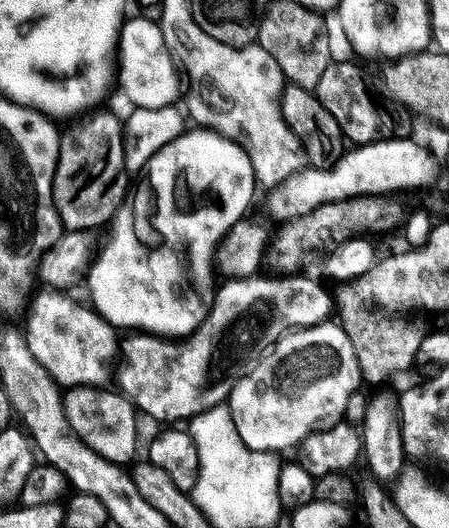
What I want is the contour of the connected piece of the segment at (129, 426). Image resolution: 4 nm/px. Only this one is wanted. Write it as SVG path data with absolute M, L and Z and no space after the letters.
M75 385L66 388L63 400L67 423L73 434L91 451L103 455L103 459L111 463L125 467L138 456L136 453L139 413L133 402L120 392L107 393L105 391L107 390L92 385Z

